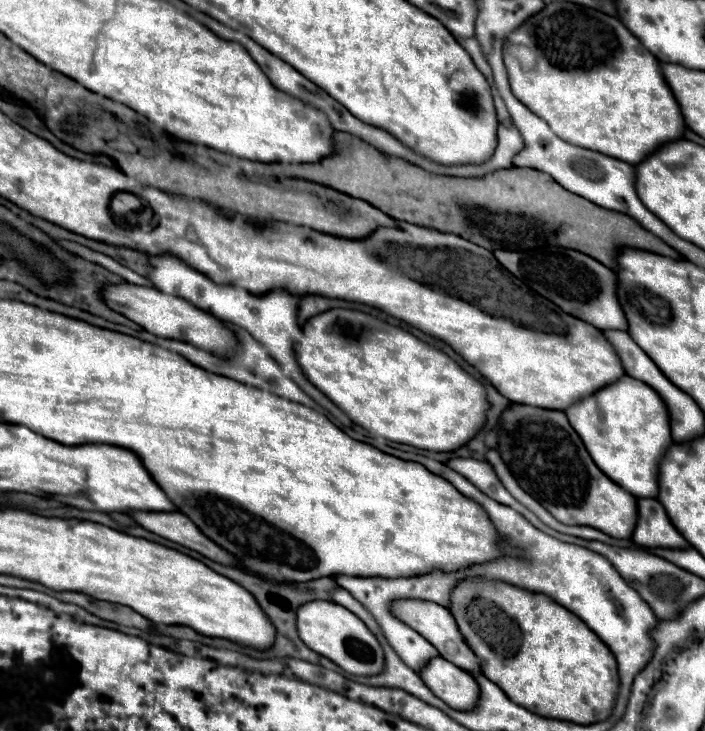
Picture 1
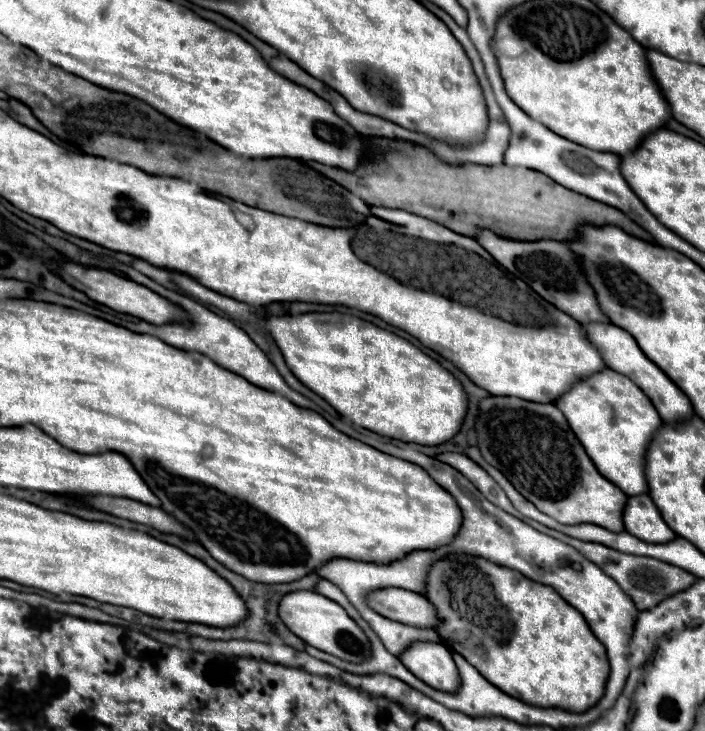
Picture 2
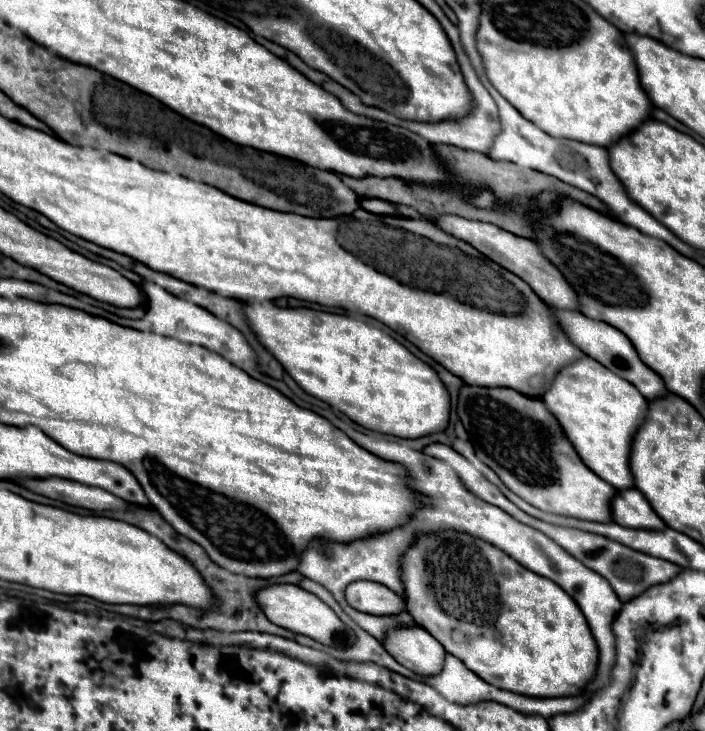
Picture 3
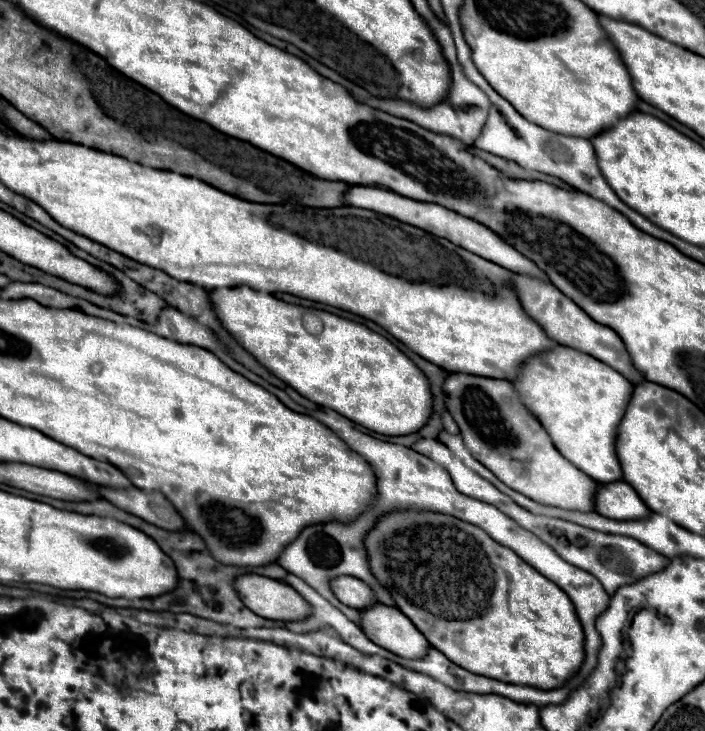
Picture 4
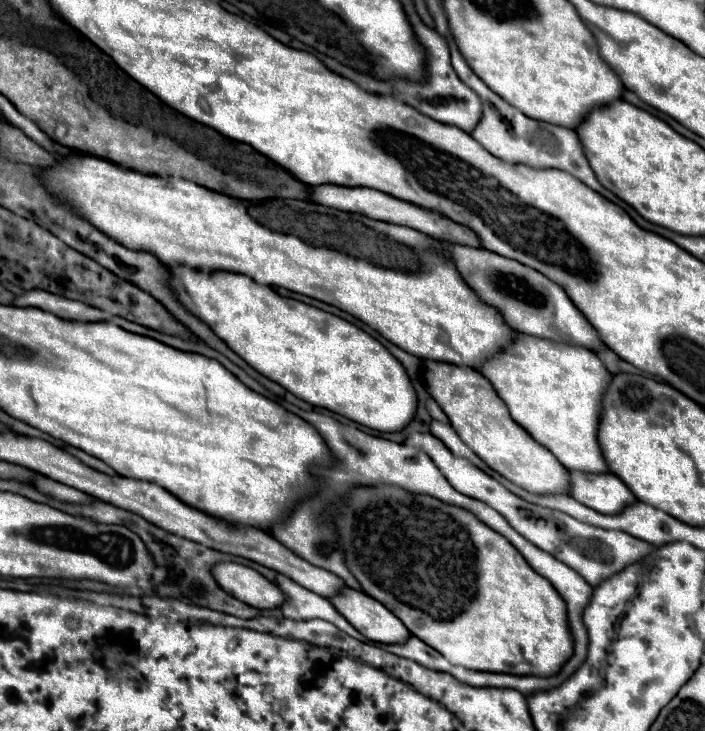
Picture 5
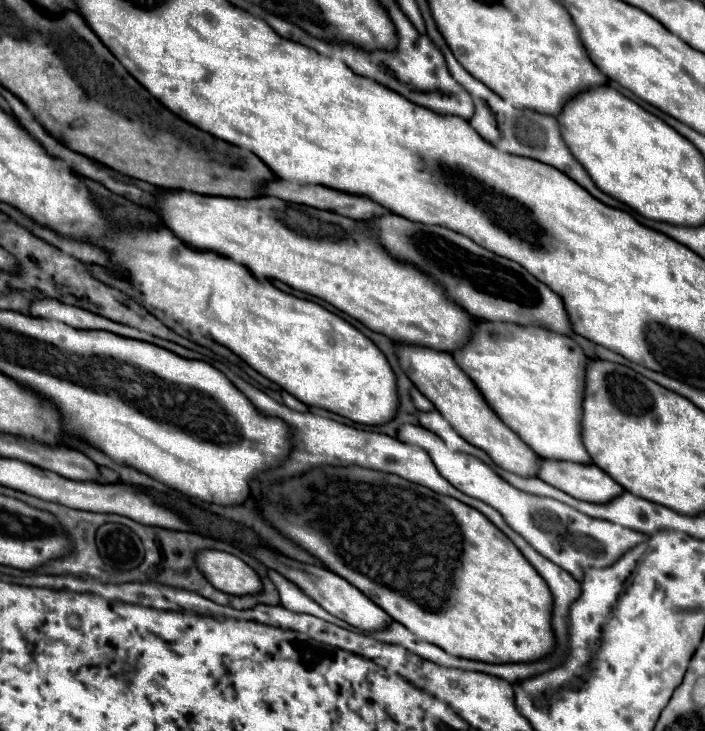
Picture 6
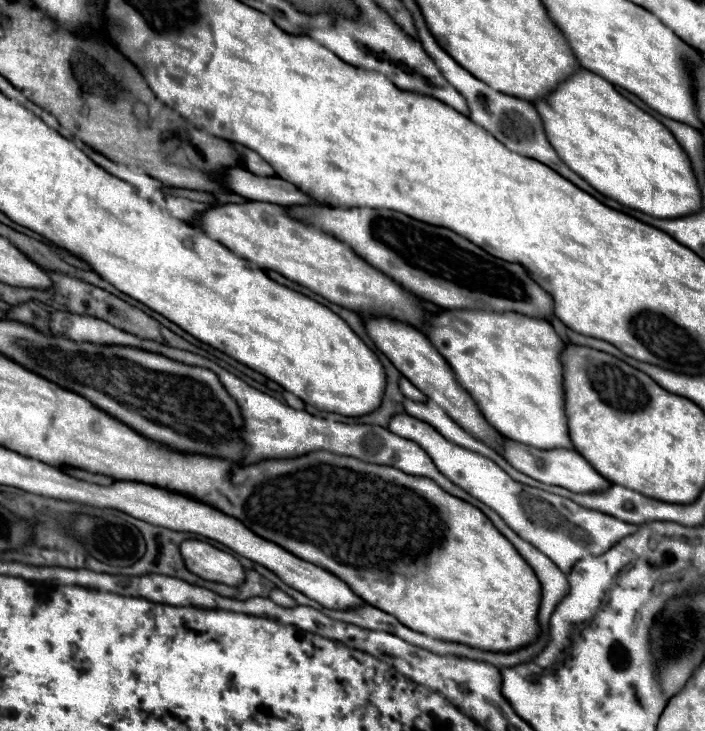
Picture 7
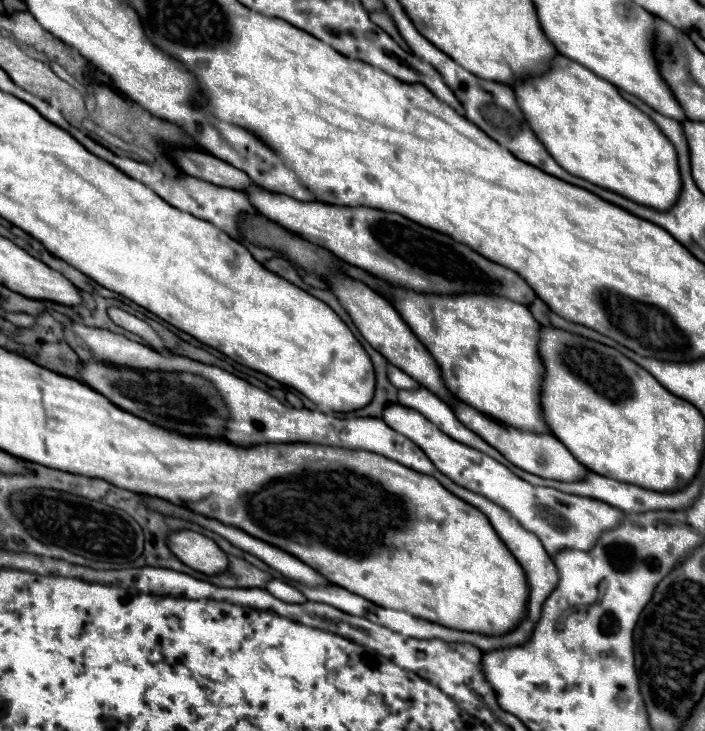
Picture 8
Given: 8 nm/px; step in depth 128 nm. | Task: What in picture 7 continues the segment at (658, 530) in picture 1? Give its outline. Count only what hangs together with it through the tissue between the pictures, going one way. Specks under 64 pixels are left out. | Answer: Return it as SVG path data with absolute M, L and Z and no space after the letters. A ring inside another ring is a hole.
M500 436L502 438L502 456L520 472L524 472L526 476L532 476L540 482L546 484L560 484L564 488L572 488L572 492L594 492L596 488L604 488L604 484L608 484L606 478L602 478L596 470L592 470L592 466L574 450L568 448L550 448L550 450L540 450L522 442L516 442L508 436Z

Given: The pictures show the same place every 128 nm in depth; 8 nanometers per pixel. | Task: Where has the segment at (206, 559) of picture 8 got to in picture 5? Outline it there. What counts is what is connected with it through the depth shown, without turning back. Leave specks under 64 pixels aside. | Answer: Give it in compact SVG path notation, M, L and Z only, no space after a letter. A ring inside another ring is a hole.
M216 562L212 574L220 588L256 608L276 608L286 600L276 584L244 564Z

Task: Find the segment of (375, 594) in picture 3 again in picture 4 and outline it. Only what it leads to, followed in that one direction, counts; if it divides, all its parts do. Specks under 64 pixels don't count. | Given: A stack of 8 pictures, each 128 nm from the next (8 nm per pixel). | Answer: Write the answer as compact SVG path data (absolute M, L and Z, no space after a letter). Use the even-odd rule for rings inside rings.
M336 576L336 578L332 578L330 588L332 588L334 596L342 604L346 604L350 608L362 608L362 606L370 606L370 604L376 602L372 590L364 582L356 580L352 576Z

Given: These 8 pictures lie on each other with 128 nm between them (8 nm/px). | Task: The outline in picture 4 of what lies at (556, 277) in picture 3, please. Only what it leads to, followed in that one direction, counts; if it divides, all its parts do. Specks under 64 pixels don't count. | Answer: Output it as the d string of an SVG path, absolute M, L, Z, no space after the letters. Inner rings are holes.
M348 186L346 194L344 194L344 202L356 208L366 208L390 218L396 218L400 222L412 224L416 228L422 228L434 236L446 238L450 242L454 242L456 246L466 248L472 254L478 254L484 260L490 260L494 264L500 264L508 270L514 272L524 272L530 276L540 276L540 280L548 280L548 276L544 276L544 272L540 272L540 268L536 268L536 264L532 264L530 260L524 260L524 256L520 256L512 246L506 246L504 240L500 240L494 232L488 232L488 228L484 228L482 224L476 224L474 220L468 220L464 216L456 216L454 212L448 212L446 208L440 208L436 204L426 204L426 202L416 202L410 198L402 198L400 194L388 192L388 190L380 190L380 188L366 188L366 186Z

